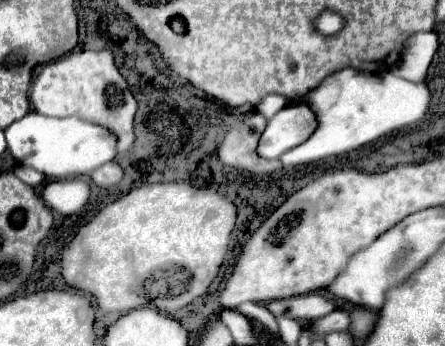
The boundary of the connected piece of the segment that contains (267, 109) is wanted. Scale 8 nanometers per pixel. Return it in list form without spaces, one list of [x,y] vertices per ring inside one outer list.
[[[268,94],[260,104],[256,104],[256,110],[260,114],[264,114],[266,118],[272,118],[274,112],[278,112],[280,108],[284,108],[288,104],[288,98],[280,96],[280,94]]]

